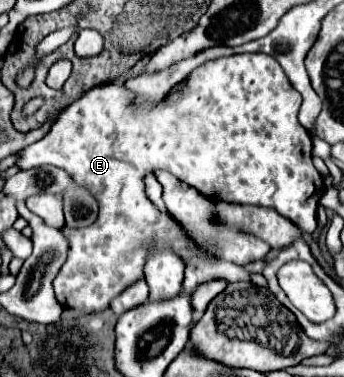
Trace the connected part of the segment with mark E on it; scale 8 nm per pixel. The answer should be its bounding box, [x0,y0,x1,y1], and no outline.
[16,53,326,313]

